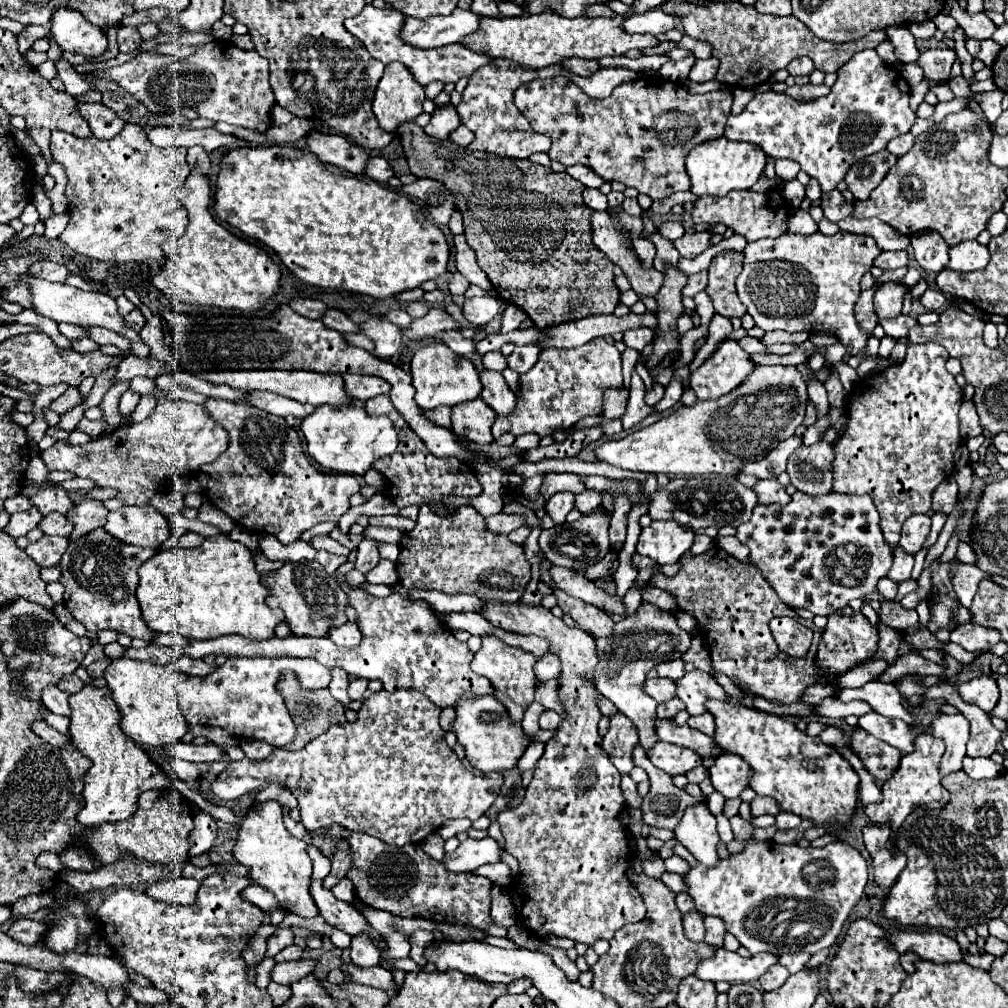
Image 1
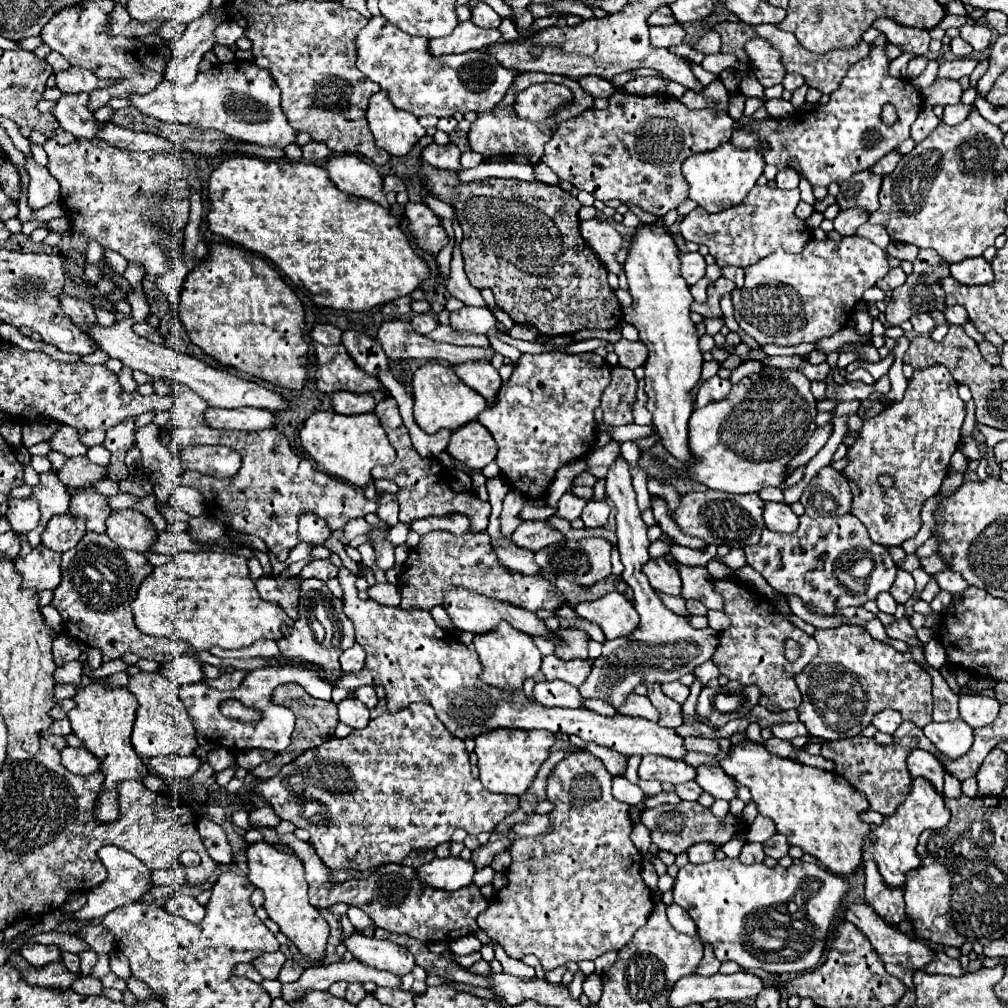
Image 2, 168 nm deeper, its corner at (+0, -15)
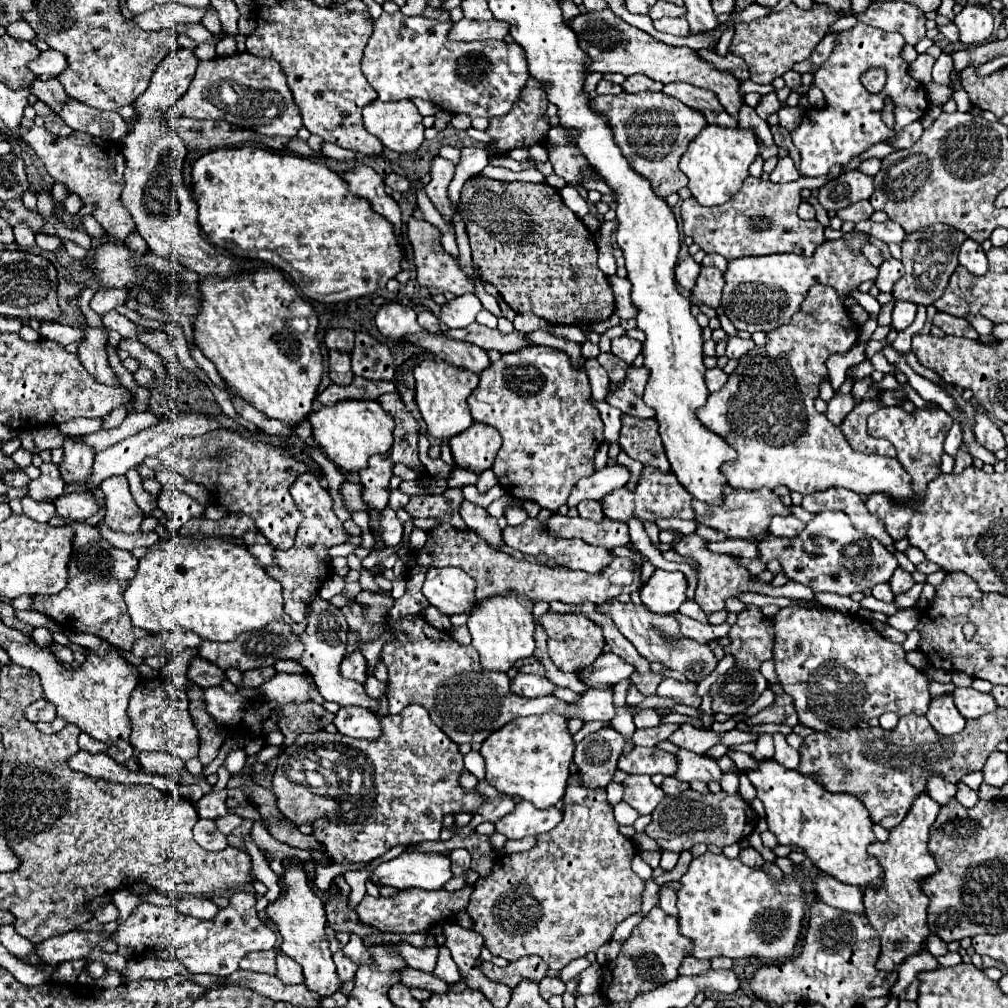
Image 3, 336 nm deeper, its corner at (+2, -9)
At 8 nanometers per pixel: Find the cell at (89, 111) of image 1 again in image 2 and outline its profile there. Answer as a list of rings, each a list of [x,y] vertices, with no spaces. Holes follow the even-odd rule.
[[[62,94],[56,100],[56,106],[50,110],[50,114],[54,114],[58,124],[66,132],[74,134],[76,138],[92,140],[96,138],[100,124],[96,122],[94,114],[86,108],[86,102],[88,102],[86,94]]]

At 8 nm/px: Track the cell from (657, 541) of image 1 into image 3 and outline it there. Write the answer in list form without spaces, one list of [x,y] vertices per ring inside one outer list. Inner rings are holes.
[[[654,570],[650,580],[640,590],[642,604],[658,614],[670,614],[680,608],[686,600],[686,576],[682,572]]]

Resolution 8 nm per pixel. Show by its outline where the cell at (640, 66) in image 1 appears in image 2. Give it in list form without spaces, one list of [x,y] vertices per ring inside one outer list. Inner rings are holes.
[[[646,76],[646,78],[634,78],[624,84],[624,92],[636,94],[636,96],[652,96],[652,94],[664,94],[666,82],[660,76]]]

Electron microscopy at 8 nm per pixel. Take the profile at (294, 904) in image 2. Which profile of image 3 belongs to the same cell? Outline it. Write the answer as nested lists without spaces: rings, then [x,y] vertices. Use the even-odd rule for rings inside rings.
[[[286,866],[284,874],[278,876],[278,884],[282,888],[282,894],[278,896],[278,900],[266,906],[266,914],[282,934],[284,942],[280,948],[304,968],[304,984],[310,990],[318,992],[320,996],[330,996],[340,988],[340,980],[336,976],[336,966],[332,962],[332,952],[328,948],[328,938],[324,932],[326,914],[322,910],[322,900],[314,896],[314,892],[308,888],[302,866]]]

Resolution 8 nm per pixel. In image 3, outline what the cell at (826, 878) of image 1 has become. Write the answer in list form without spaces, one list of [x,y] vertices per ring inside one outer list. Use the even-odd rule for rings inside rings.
[[[704,852],[690,862],[680,884],[680,932],[694,940],[690,954],[698,960],[728,956],[756,958],[770,964],[784,962],[796,954],[806,912],[806,880],[800,866],[794,866],[790,876],[774,880],[768,872],[744,866],[738,858]]]

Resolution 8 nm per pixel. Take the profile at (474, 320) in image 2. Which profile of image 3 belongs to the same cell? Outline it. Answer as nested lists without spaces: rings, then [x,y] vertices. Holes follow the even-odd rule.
[[[474,294],[458,296],[442,306],[440,320],[448,328],[466,328],[476,320],[476,314],[482,310],[482,302]]]

